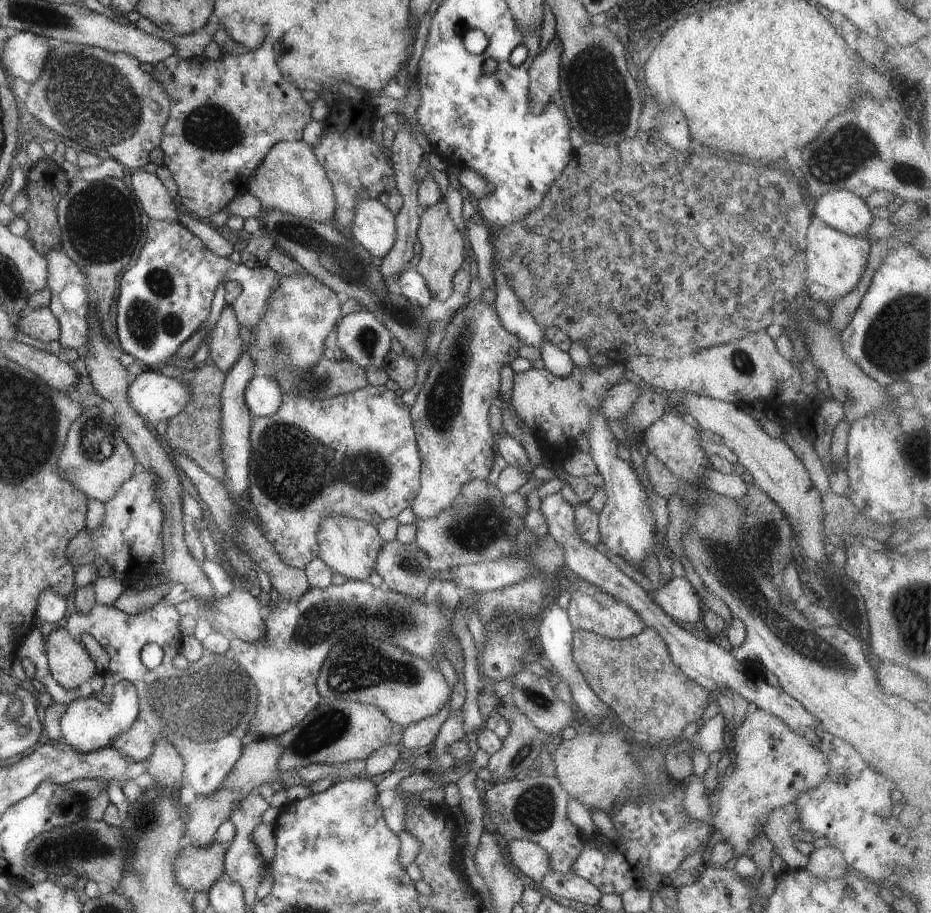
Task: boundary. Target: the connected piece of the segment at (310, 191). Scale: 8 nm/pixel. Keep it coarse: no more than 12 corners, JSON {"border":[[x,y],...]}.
{"border":[[302,140],[276,142],[245,185],[269,209],[333,216],[332,182]]}

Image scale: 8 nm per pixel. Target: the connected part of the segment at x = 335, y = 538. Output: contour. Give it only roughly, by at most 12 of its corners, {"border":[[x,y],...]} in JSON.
{"border":[[320,519],[318,557],[365,581],[383,541],[375,525]]}

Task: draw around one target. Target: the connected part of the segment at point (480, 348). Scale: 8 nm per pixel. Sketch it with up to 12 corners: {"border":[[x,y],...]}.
{"border":[[466,300],[408,407],[426,519],[496,453],[487,408],[523,344]]}

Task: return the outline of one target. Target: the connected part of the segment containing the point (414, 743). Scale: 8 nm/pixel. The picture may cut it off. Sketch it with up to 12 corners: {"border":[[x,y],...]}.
{"border":[[449,700],[437,713],[408,724],[399,747],[431,744],[449,716]]}

